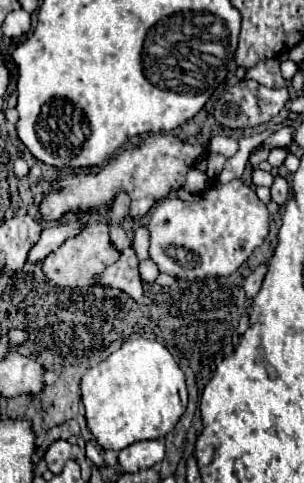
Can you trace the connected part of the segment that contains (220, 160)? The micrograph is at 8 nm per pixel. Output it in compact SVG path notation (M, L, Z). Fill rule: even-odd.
M210 155L208 161L206 161L206 173L208 173L208 177L214 179L224 169L224 163L226 163L224 155Z

